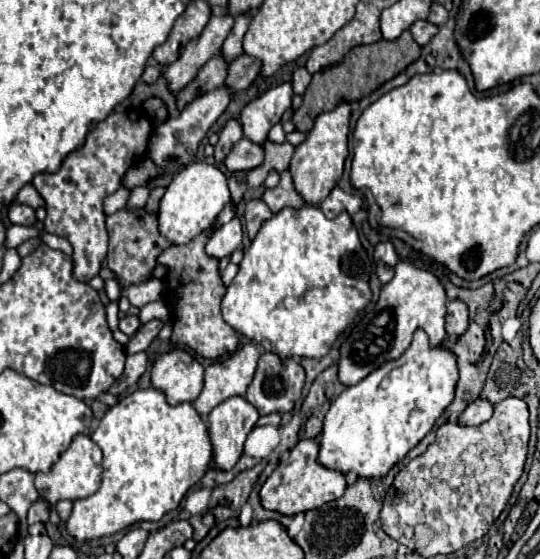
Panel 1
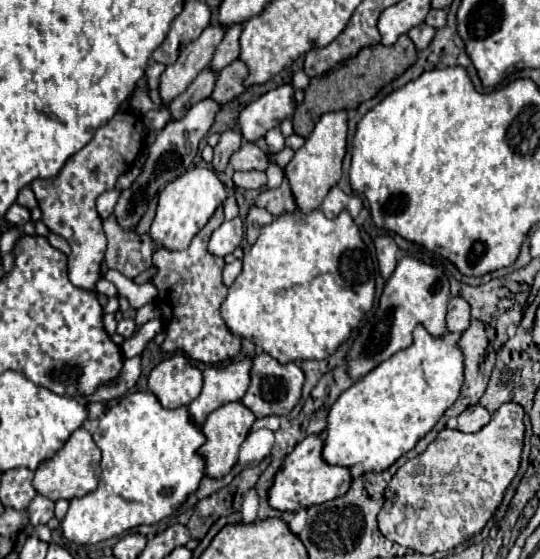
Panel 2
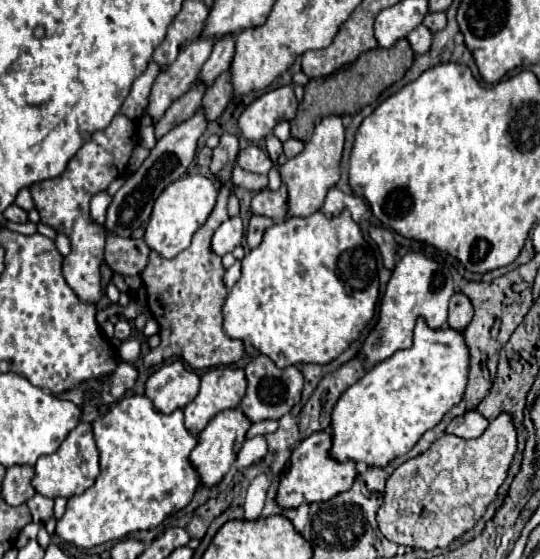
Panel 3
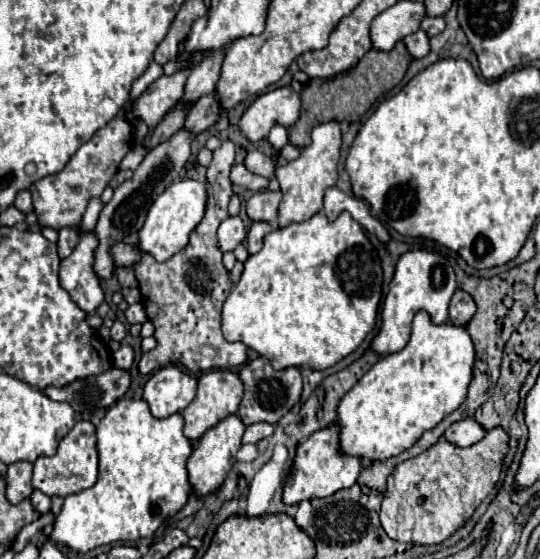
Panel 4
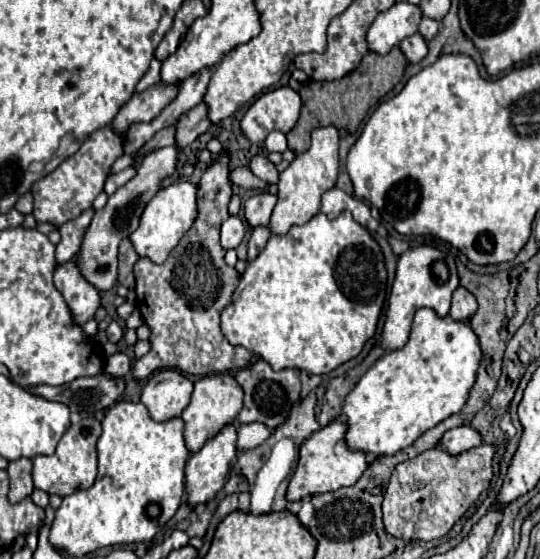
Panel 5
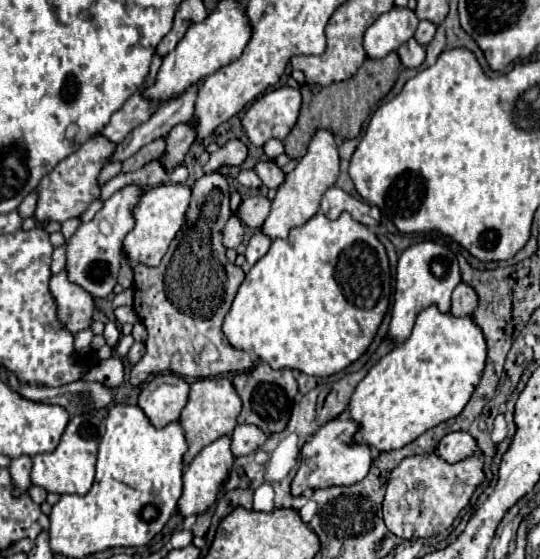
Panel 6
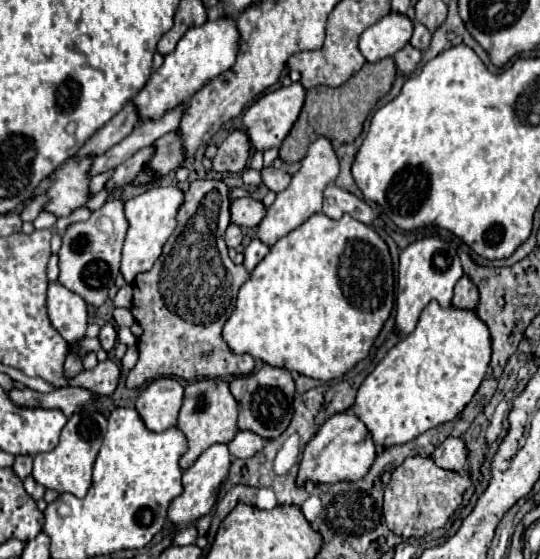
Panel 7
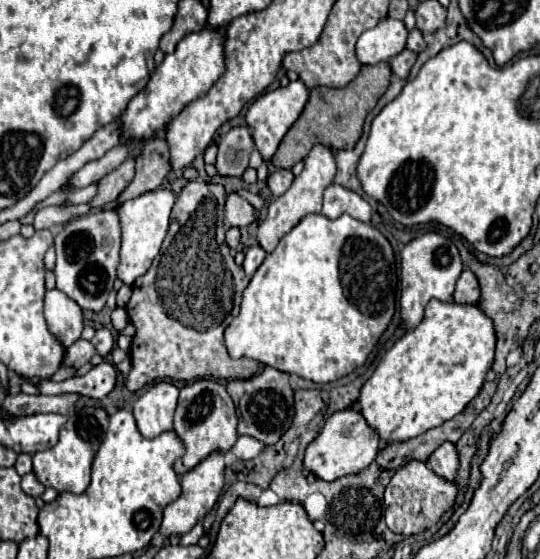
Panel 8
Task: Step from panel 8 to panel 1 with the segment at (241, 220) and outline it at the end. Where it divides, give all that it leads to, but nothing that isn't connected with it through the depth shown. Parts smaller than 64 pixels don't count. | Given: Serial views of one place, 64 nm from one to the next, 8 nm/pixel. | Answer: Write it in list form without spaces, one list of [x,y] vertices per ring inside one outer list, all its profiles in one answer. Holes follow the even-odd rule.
[[[284,170],[282,172],[282,178],[280,178],[280,184],[272,190],[266,190],[262,200],[268,204],[268,208],[276,214],[280,212],[282,208],[302,208],[304,206],[304,200],[298,196],[298,192],[294,190],[294,184],[292,184],[292,178],[290,178],[290,172]]]

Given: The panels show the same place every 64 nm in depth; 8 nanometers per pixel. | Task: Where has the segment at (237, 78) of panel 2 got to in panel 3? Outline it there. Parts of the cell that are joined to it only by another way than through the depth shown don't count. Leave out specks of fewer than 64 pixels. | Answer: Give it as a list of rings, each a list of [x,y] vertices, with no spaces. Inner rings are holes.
[[[224,72],[222,76],[216,78],[216,82],[214,82],[214,84],[206,90],[206,94],[204,94],[204,100],[202,100],[202,104],[200,104],[200,108],[204,110],[204,118],[206,118],[208,122],[218,120],[230,100],[232,100],[230,74]]]

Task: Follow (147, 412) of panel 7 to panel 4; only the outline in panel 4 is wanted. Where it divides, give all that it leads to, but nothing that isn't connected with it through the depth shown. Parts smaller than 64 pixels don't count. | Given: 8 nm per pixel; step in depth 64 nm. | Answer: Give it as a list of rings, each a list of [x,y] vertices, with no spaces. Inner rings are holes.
[[[176,366],[160,368],[144,386],[144,400],[154,418],[168,418],[182,412],[196,396],[196,380]]]

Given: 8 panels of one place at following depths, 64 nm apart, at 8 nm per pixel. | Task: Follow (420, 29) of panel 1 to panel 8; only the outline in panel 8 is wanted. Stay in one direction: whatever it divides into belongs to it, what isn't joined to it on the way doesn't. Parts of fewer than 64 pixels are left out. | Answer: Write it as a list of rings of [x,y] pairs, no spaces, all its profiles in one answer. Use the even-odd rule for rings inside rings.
[[[402,50],[398,56],[394,56],[394,58],[388,62],[388,66],[390,66],[392,74],[396,74],[396,76],[402,78],[402,80],[406,80],[414,62],[416,62],[416,54],[410,52],[410,50]]]

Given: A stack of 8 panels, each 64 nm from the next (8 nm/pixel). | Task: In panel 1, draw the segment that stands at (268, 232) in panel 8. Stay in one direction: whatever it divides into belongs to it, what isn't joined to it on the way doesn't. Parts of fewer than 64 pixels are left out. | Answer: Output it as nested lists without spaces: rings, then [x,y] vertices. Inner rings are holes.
[[[342,102],[332,112],[322,112],[316,118],[314,128],[308,132],[306,142],[296,146],[294,162],[290,162],[288,170],[292,174],[296,192],[302,196],[306,204],[312,204],[312,206],[320,204],[340,180],[342,166],[348,156],[348,132],[350,132],[348,122],[350,122],[350,104]]]

